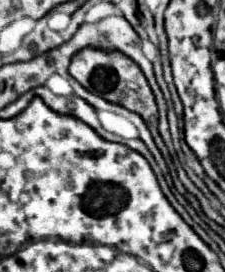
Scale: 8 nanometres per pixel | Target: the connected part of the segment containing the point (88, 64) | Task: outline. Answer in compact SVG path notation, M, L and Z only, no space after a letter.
M85 48L85 50L77 52L75 58L71 60L69 74L85 90L89 90L89 92L105 98L107 102L121 104L123 108L139 114L145 120L145 124L147 124L147 128L149 128L155 144L159 146L163 158L169 160L167 148L165 148L165 144L163 144L163 140L161 140L161 136L157 132L157 104L155 104L153 92L151 92L151 88L149 88L149 84L147 84L147 80L143 76L143 72L139 70L139 66L133 60L129 60L127 56L123 56L121 52L101 52L101 50L95 50L95 48Z

